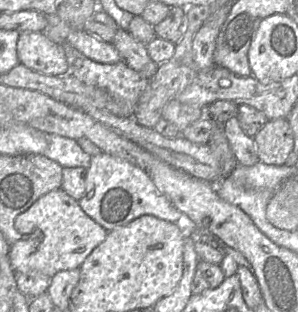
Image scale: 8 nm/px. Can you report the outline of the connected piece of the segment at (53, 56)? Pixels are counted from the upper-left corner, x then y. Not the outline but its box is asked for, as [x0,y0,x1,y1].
[17,32,70,76]

